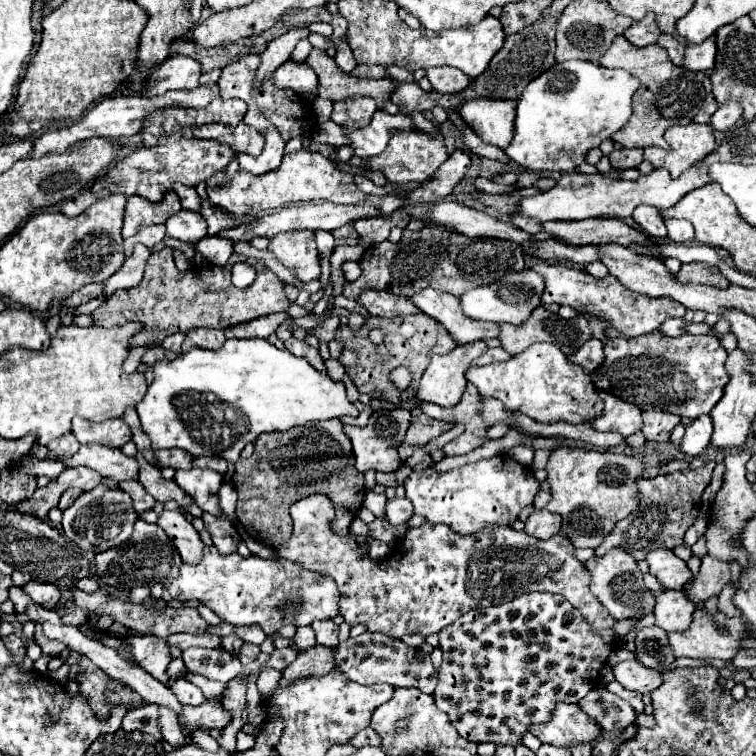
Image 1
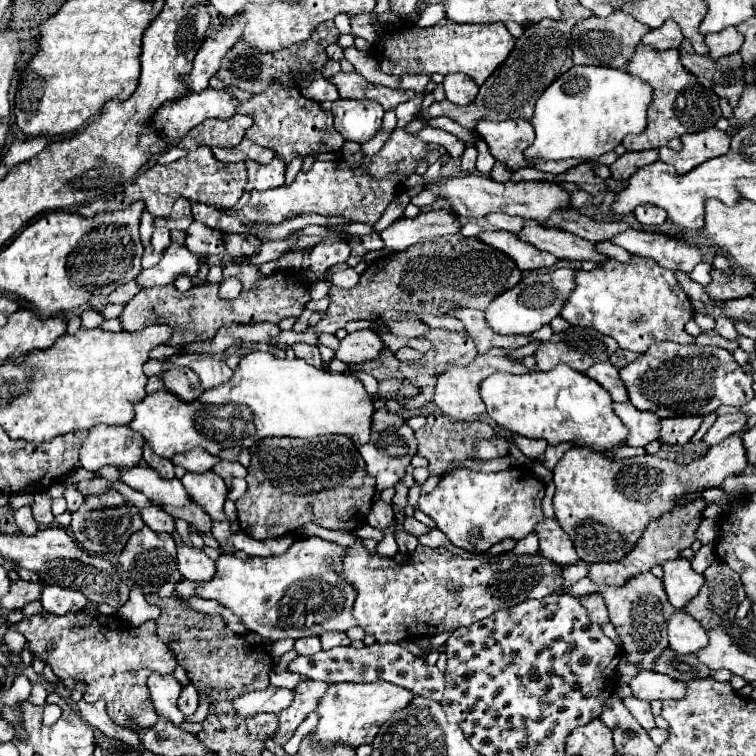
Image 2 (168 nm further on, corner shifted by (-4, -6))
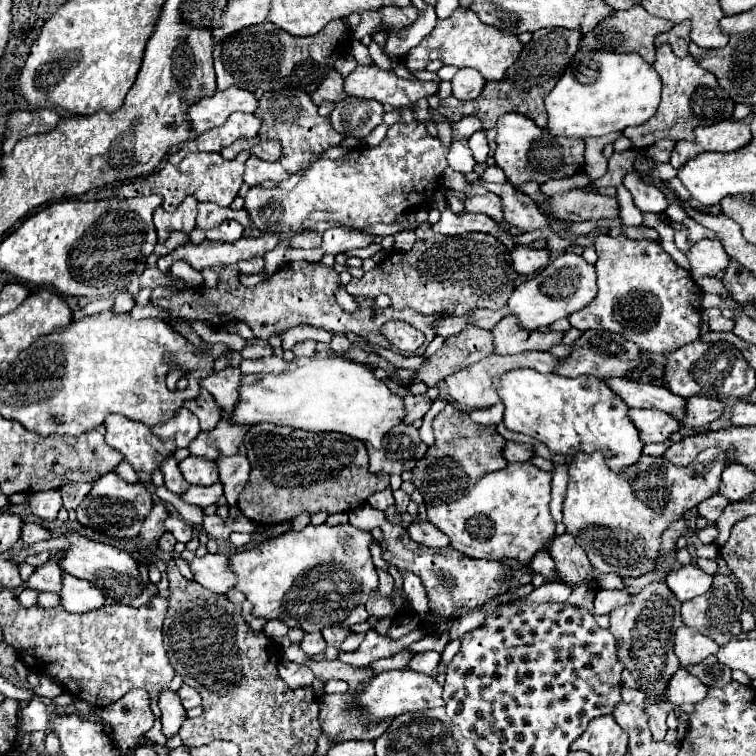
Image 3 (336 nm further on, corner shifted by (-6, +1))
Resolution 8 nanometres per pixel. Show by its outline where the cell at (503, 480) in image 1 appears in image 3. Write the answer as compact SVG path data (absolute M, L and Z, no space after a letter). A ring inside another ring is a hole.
M530 462L508 464L502 470L484 474L460 500L426 508L428 522L450 536L450 546L482 560L516 558L528 564L532 556L556 534L550 516L550 472Z

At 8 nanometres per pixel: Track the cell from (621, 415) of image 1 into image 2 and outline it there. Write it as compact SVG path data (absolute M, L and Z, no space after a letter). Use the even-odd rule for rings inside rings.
M616 403L616 415L622 419L622 423L628 427L628 445L634 447L646 447L648 443L658 439L658 425L660 419L656 413L650 411L638 411L634 405L628 403Z

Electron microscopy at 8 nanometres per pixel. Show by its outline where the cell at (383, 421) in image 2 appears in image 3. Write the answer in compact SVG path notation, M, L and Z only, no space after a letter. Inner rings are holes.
M406 396L404 398L404 424L412 424L414 420L422 418L432 406L432 400L426 396Z

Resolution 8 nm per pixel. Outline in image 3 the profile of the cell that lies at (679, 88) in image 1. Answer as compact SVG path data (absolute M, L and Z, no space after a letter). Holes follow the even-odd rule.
M662 44L656 50L654 70L662 78L662 102L656 110L656 116L652 118L652 122L654 122L652 126L648 120L648 122L644 122L644 126L628 128L622 132L632 142L634 148L642 150L642 148L652 146L656 140L664 140L664 138L670 138L674 142L692 140L696 126L710 126L710 124L716 124L716 122L732 116L734 102L718 86L716 78L712 74L708 74L704 68L700 68L690 54L684 58L676 58L672 48Z

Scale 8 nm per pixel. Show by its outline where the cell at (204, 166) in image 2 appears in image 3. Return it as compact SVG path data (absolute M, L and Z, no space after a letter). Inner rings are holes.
M216 152L188 154L178 166L166 164L160 170L146 176L138 184L140 194L154 194L154 192L160 194L164 198L162 208L166 212L174 212L178 208L178 204L184 200L184 196L192 196L198 202L214 202L218 206L230 206L242 186L242 174L244 174L244 164L246 164L248 156L250 156L248 152L240 152L234 160L224 160Z

